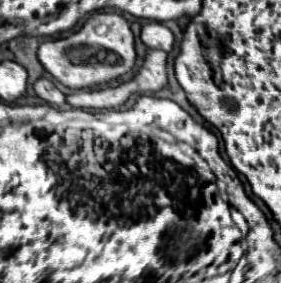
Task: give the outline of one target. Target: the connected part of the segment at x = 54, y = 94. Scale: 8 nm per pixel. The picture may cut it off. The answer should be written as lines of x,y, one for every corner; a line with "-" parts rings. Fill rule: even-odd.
38,79
36,83
34,83
34,91
36,91
36,95
42,99
42,101
46,101
46,103
50,103
50,105
54,105
54,107
64,107
66,105
66,97
64,97
64,93
50,81
50,79

